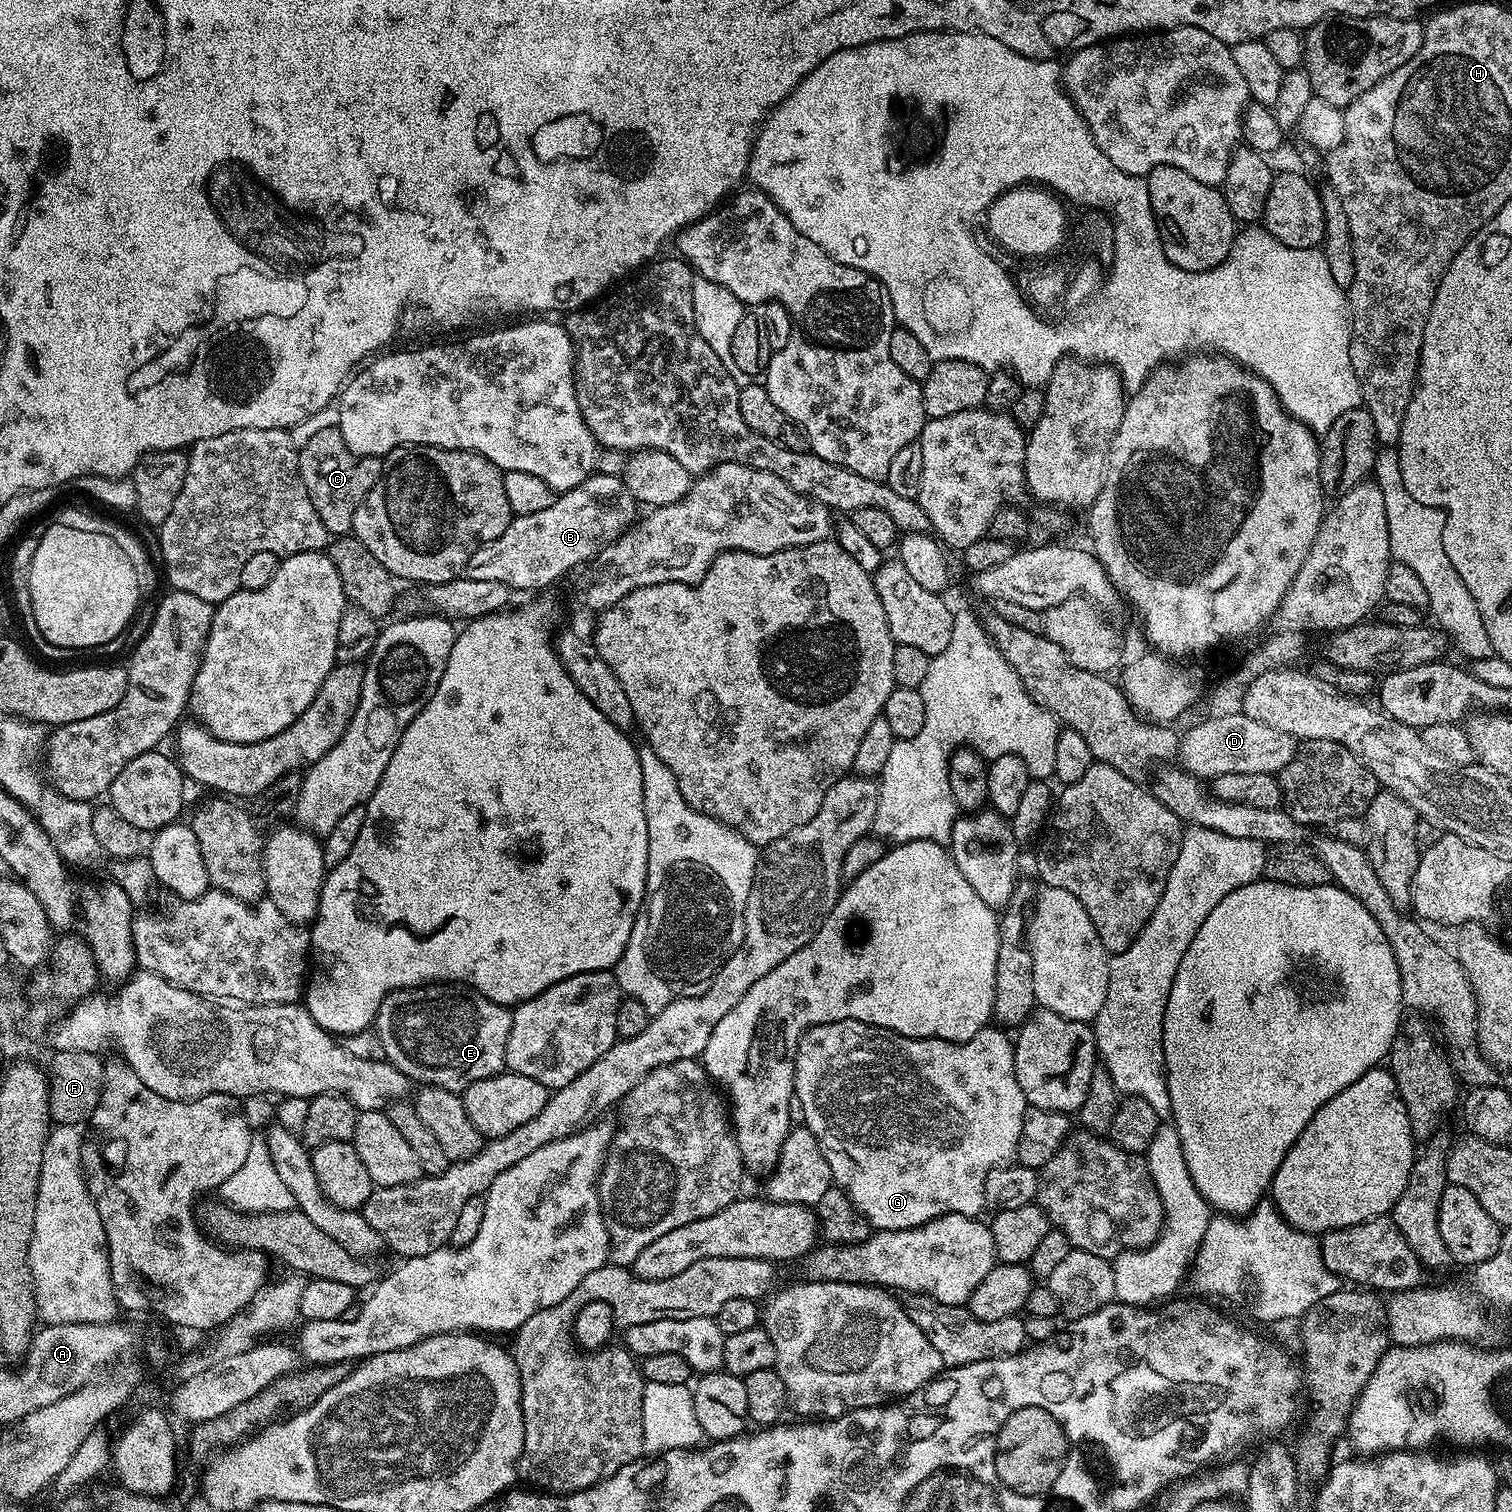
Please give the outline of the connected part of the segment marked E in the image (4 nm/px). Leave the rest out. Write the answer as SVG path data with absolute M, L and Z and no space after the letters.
M421 984L418 988L400 988L380 1003L374 1021L374 1033L380 1039L383 1059L394 1065L409 1081L420 1086L442 1086L442 1090L462 1094L474 1082L482 1082L482 1078L497 1076L505 1071L506 1038L510 1034L512 1014L511 1007L486 998L478 989L466 984Z

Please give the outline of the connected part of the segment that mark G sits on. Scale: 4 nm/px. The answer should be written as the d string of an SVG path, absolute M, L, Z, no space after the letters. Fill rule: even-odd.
M839 1020L838 1022L830 1022L829 1024L819 1024L813 1028L808 1028L801 1036L799 1044L797 1044L796 1052L796 1080L795 1080L795 1095L802 1102L803 1113L805 1114L805 1122L803 1127L809 1128L813 1134L816 1135L816 1140L820 1143L820 1147L824 1149L825 1153L831 1154L833 1157L845 1156L846 1159L838 1164L839 1171L835 1173L834 1180L839 1188L843 1190L850 1198L850 1202L863 1214L864 1219L868 1221L869 1225L873 1229L881 1232L889 1232L890 1230L906 1230L907 1228L917 1228L922 1226L928 1220L933 1220L939 1216L945 1216L953 1212L954 1214L962 1214L963 1216L979 1217L980 1211L986 1207L985 1199L985 1184L987 1182L987 1175L990 1174L995 1168L1002 1168L1007 1165L1009 1161L1015 1157L1016 1147L1018 1142L1022 1138L1022 1126L1024 1125L1024 1119L1029 1114L1030 1105L1028 1099L1022 1094L1022 1086L1018 1086L1018 1078L1014 1074L1014 1054L1016 1053L1013 1041L1010 1036L1007 1036L1004 1032L1005 1029L1000 1026L989 1026L978 1030L978 1034L974 1034L974 1038L970 1038L966 1042L961 1044L955 1044L949 1040L915 1040L909 1036L903 1036L897 1032L891 1032L888 1028L875 1028L873 1024L867 1024L866 1022L858 1022L857 1020Z

